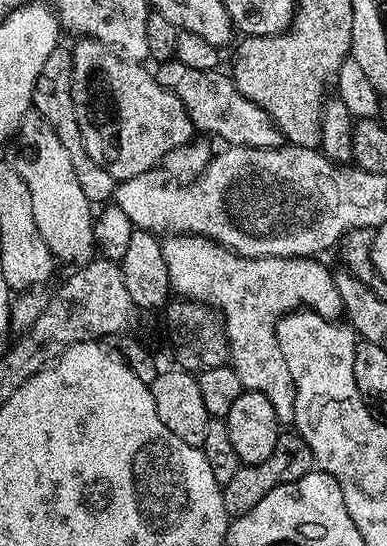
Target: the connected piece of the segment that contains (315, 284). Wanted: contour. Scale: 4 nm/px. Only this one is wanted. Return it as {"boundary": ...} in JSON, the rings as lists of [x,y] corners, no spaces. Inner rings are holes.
{"boundary":[[[174,234],[163,243],[164,262],[168,262],[168,278],[170,279],[170,287],[179,297],[188,300],[198,300],[202,304],[209,306],[211,309],[219,308],[222,311],[221,319],[224,321],[224,336],[228,341],[228,360],[236,370],[236,374],[240,378],[243,389],[251,392],[259,392],[268,398],[268,402],[272,402],[272,406],[276,410],[279,421],[290,422],[294,419],[294,383],[290,377],[288,366],[284,362],[284,354],[280,354],[280,346],[278,339],[274,333],[274,328],[283,316],[299,310],[309,310],[320,314],[325,320],[337,321],[343,315],[342,311],[342,295],[340,290],[336,290],[334,285],[334,272],[326,269],[321,264],[321,259],[311,258],[308,256],[261,256],[260,258],[252,258],[251,256],[240,256],[233,250],[227,250],[221,244],[215,244],[212,240],[207,240],[205,236],[195,236],[193,234]]]}

